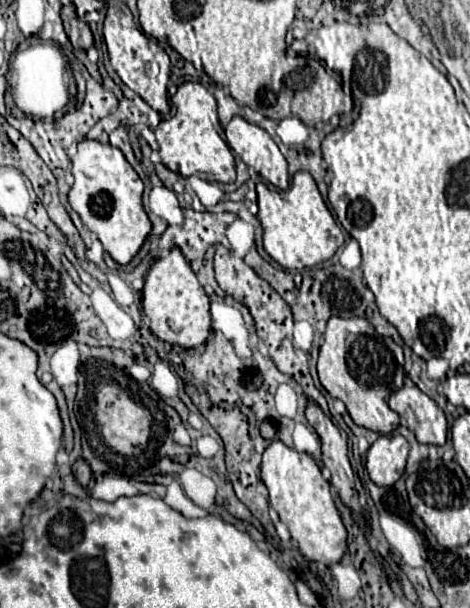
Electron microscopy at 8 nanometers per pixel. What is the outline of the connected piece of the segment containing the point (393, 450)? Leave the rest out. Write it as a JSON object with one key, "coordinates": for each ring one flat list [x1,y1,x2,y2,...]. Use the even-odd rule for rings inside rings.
{"coordinates":[[380,435,366,453,370,479,380,487,394,485,406,467,410,445,402,435]]}

